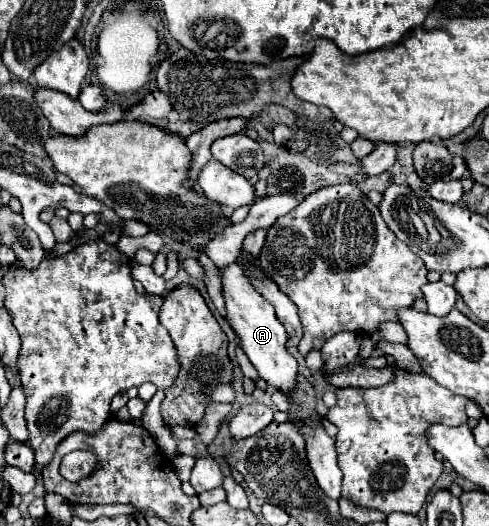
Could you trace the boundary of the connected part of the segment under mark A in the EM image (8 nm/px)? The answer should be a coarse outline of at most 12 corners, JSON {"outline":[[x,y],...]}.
{"outline":[[239,264],[223,268],[227,322],[259,376],[289,394],[287,332]]}

